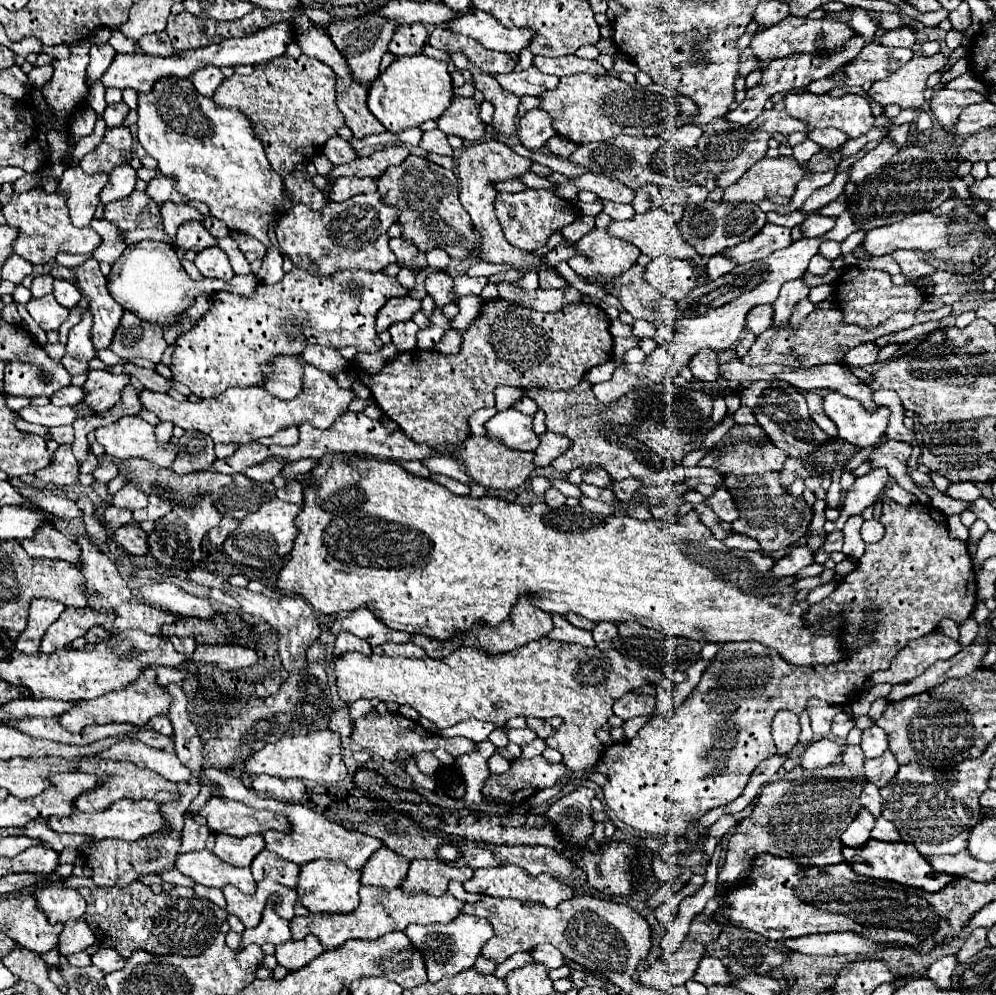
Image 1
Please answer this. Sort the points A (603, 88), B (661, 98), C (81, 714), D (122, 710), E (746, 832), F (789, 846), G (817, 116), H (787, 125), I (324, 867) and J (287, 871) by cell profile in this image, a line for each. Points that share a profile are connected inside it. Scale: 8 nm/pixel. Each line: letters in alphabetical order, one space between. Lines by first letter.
A B
C D
E F
G
H
I
J

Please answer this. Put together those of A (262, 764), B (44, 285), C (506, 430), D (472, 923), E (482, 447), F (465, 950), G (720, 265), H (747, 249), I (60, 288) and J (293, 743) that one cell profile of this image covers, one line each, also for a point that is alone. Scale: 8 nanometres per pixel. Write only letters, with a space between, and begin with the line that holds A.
A J
B
C
D F
E
G
H
I

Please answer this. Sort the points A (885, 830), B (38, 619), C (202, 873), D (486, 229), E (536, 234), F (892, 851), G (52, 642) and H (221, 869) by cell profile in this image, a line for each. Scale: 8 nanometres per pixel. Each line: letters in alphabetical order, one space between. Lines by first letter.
A
B
C H
D
E
F
G

